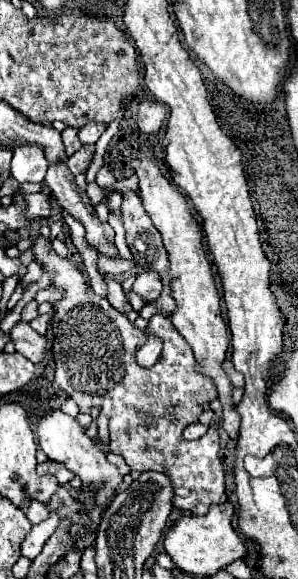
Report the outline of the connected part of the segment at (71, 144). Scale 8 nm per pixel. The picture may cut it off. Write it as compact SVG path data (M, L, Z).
M64 128L62 130L62 142L66 146L66 154L72 156L76 150L82 148L82 142L78 138L78 128Z

